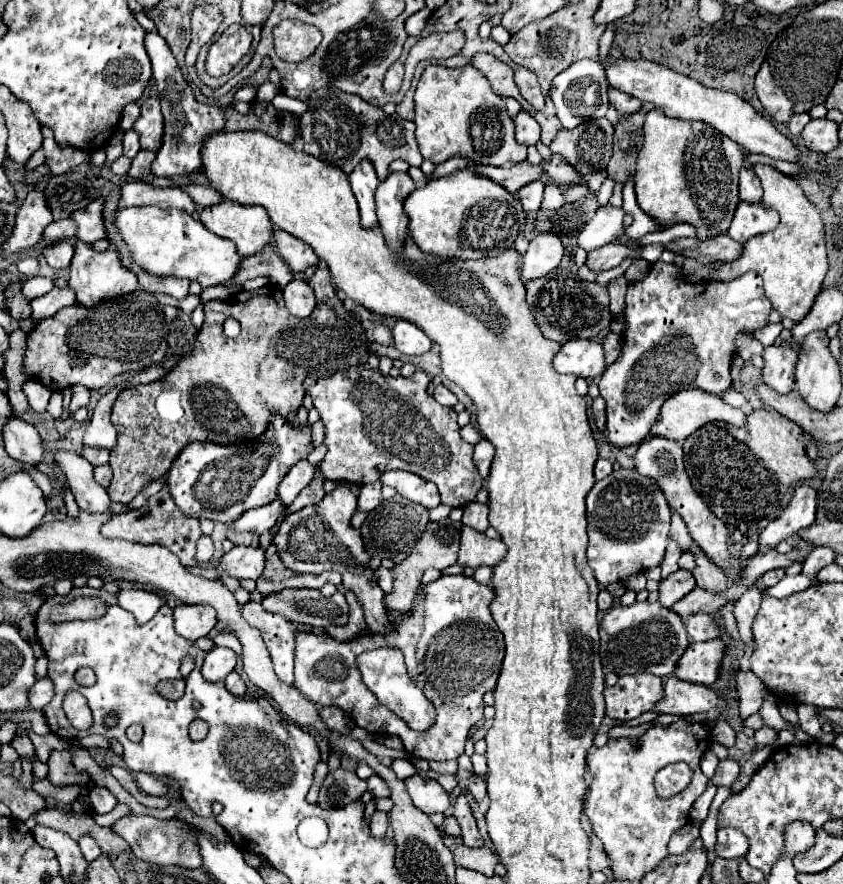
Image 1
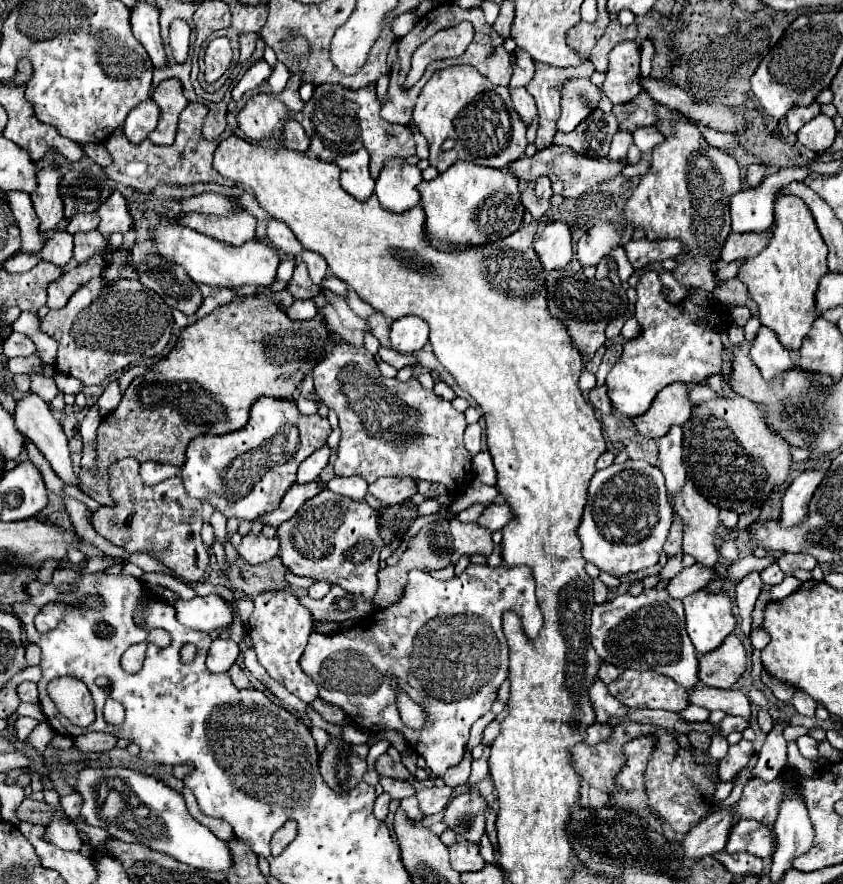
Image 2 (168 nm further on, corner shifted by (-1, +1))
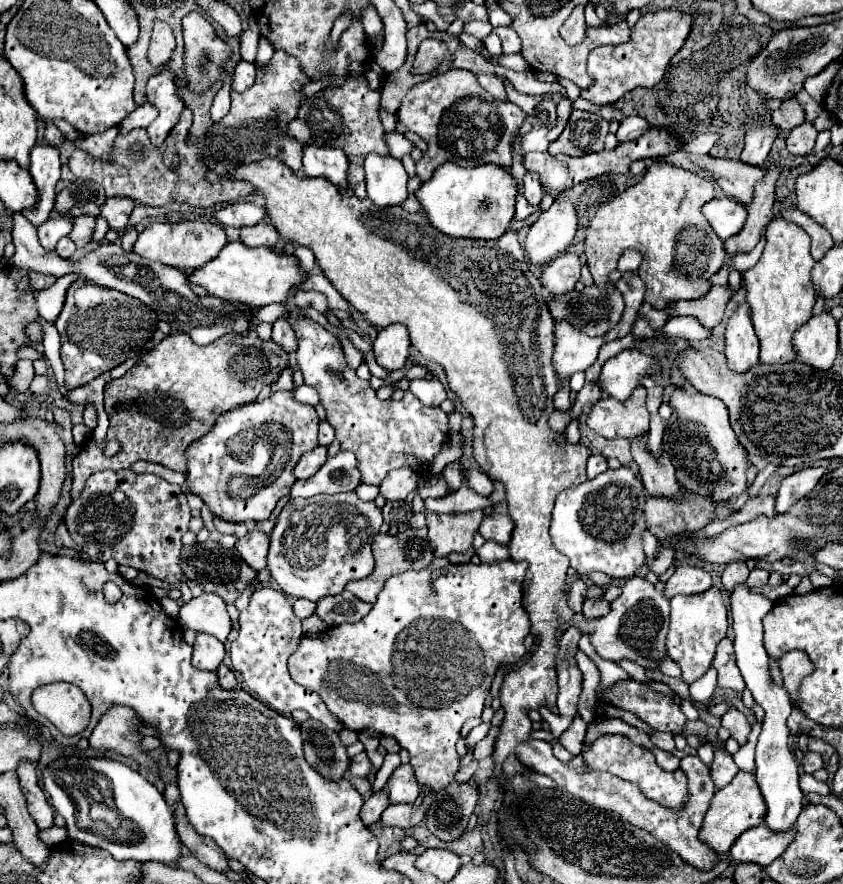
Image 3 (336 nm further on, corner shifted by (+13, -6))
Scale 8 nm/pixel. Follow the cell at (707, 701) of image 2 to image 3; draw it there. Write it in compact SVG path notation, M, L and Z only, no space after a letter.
M728 709L728 711L722 715L722 727L726 727L740 745L746 743L748 733L750 733L750 725L748 725L744 713L740 713L738 709Z

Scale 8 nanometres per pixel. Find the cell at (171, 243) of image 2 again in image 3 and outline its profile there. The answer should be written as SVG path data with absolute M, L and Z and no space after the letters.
M240 241L228 243L218 253L216 259L208 261L206 265L194 271L186 271L184 275L190 285L200 285L214 297L220 297L224 301L252 305L252 307L262 307L270 303L286 303L288 291L306 279L306 275L298 271L296 259L292 255L282 255L268 247L252 249Z

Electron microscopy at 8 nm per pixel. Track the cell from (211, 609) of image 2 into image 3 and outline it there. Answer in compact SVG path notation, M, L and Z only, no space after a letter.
M202 593L200 597L184 603L176 619L184 629L214 635L222 643L226 643L226 637L232 631L226 603L216 593Z

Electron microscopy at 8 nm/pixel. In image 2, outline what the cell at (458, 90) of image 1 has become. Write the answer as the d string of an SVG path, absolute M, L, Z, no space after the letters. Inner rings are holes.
M450 66L446 70L434 72L418 96L412 112L412 122L428 140L428 162L438 172L448 170L456 160L468 160L492 168L506 168L508 164L524 156L524 150L528 146L528 126L522 122L522 118L518 118L508 88L494 86L472 66ZM446 138L454 138L456 146L448 152L442 152L440 146Z

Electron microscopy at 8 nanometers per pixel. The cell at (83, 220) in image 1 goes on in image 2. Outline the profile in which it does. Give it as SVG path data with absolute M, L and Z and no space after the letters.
M118 190L98 208L98 216L102 218L98 232L106 234L106 236L110 236L112 232L124 234L134 226L134 220L128 212L128 202Z

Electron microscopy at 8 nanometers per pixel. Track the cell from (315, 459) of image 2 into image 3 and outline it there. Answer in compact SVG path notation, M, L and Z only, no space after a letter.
M316 447L300 457L300 461L294 467L294 477L296 479L308 479L312 477L322 465L326 463L326 447Z

